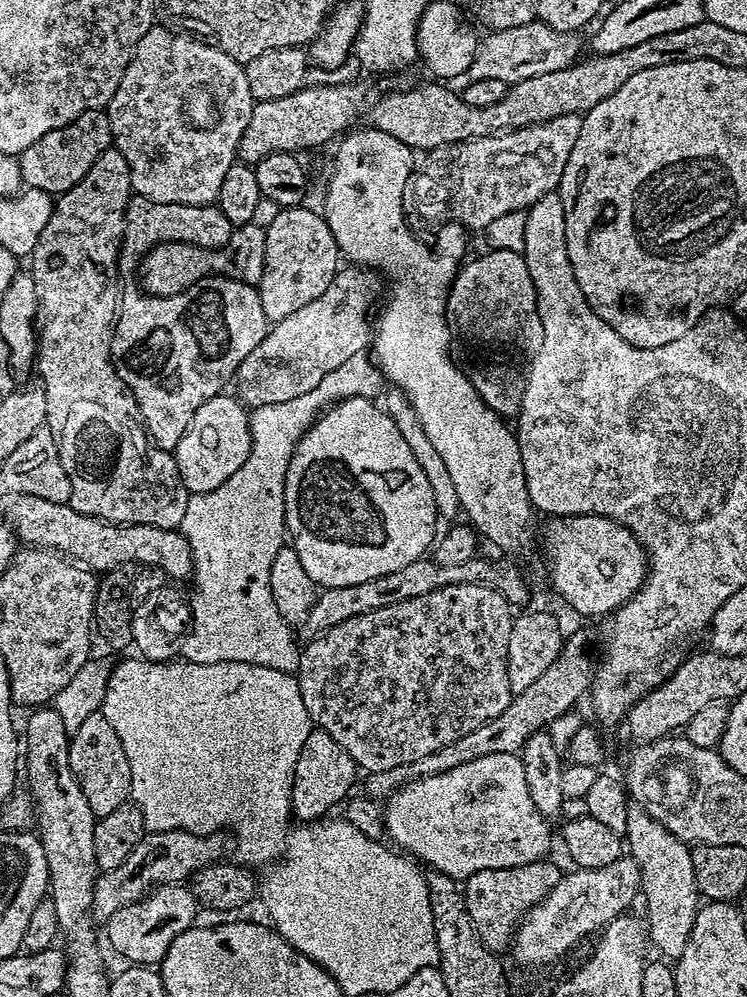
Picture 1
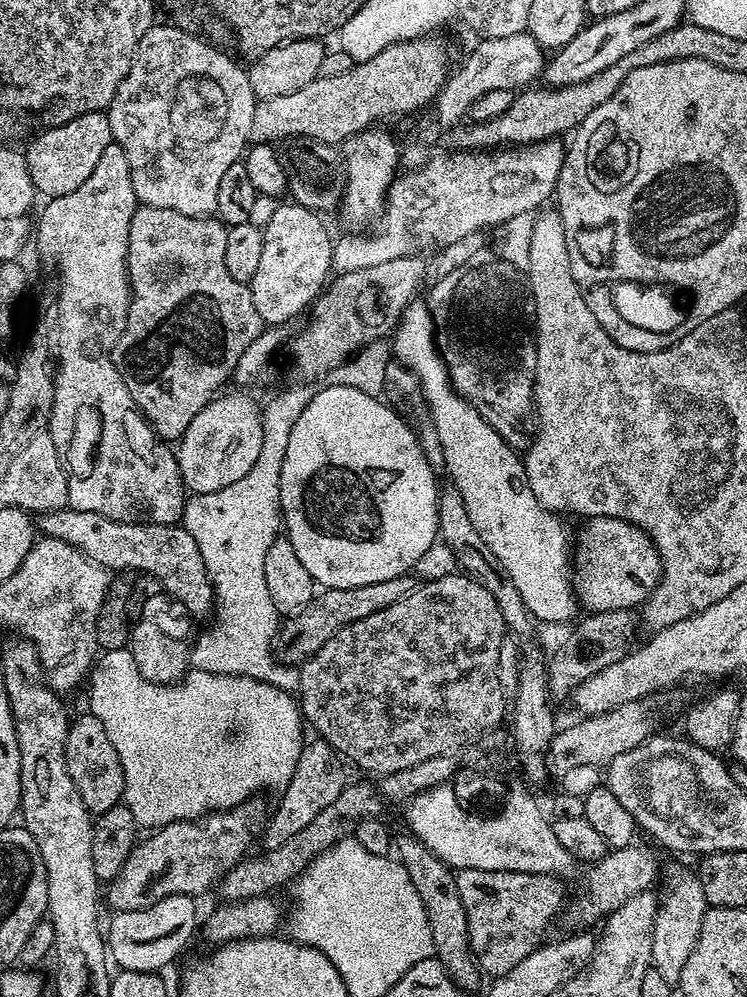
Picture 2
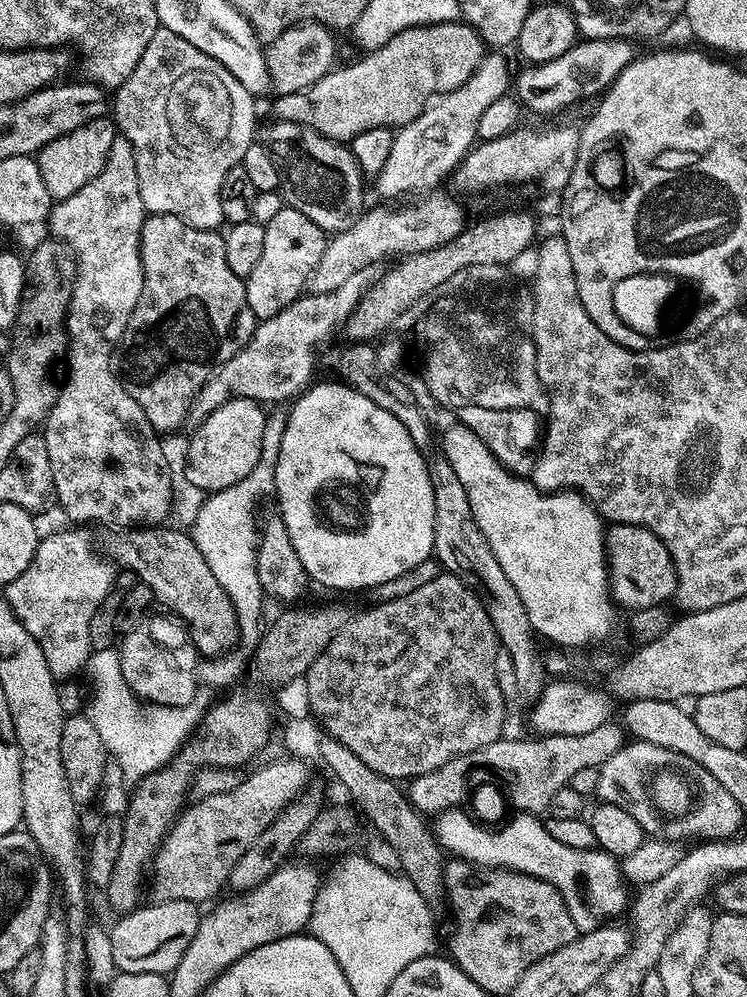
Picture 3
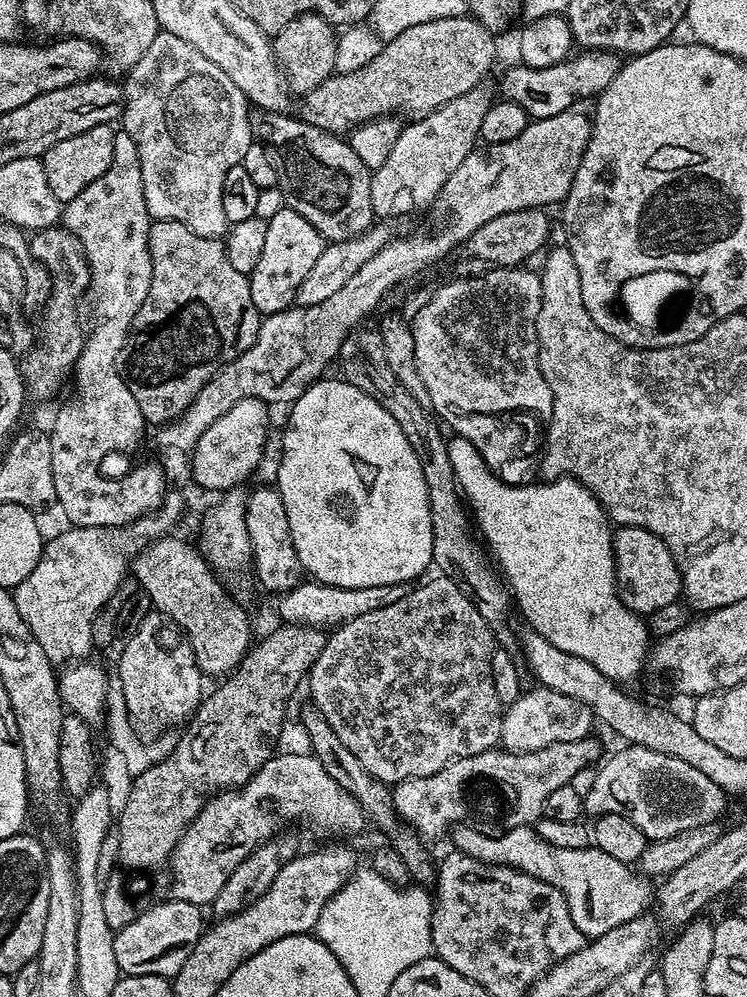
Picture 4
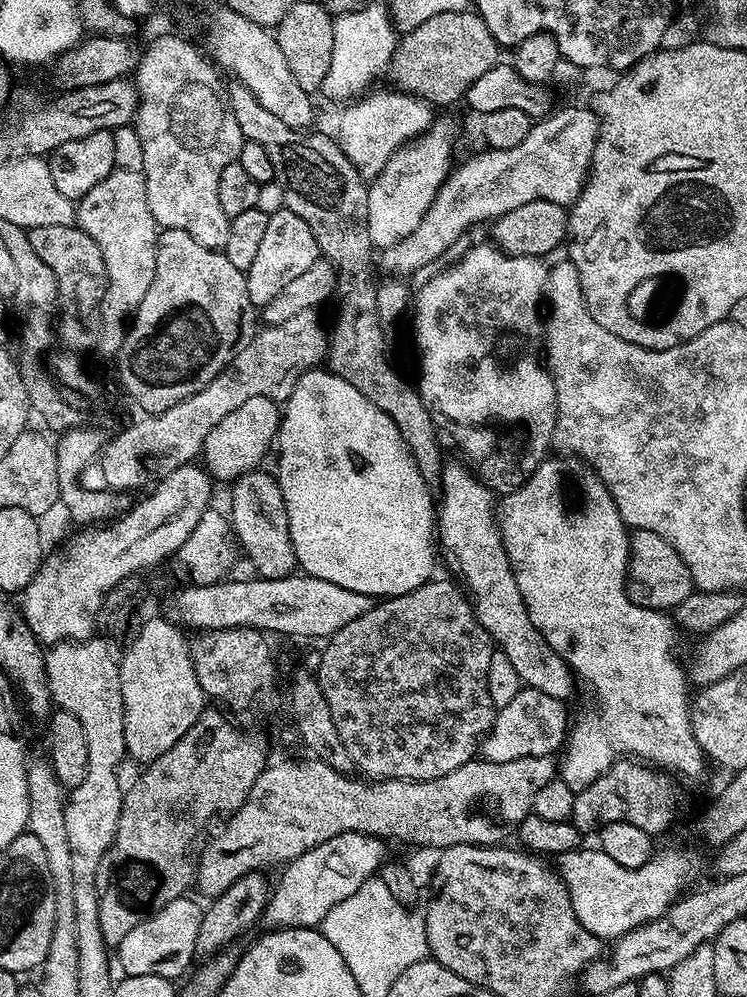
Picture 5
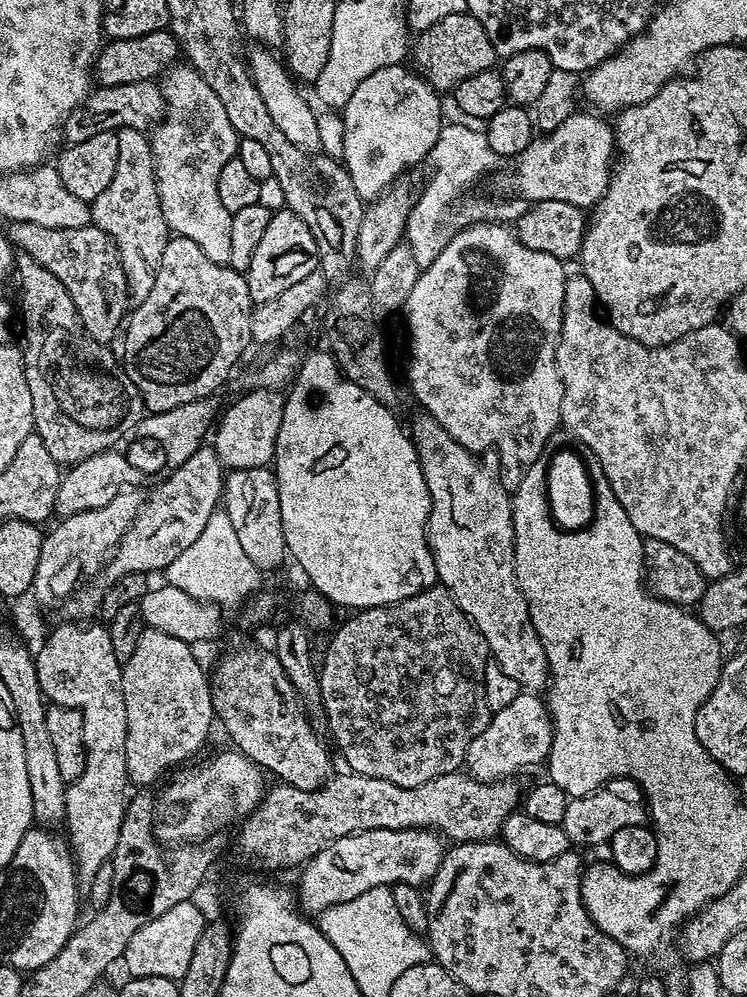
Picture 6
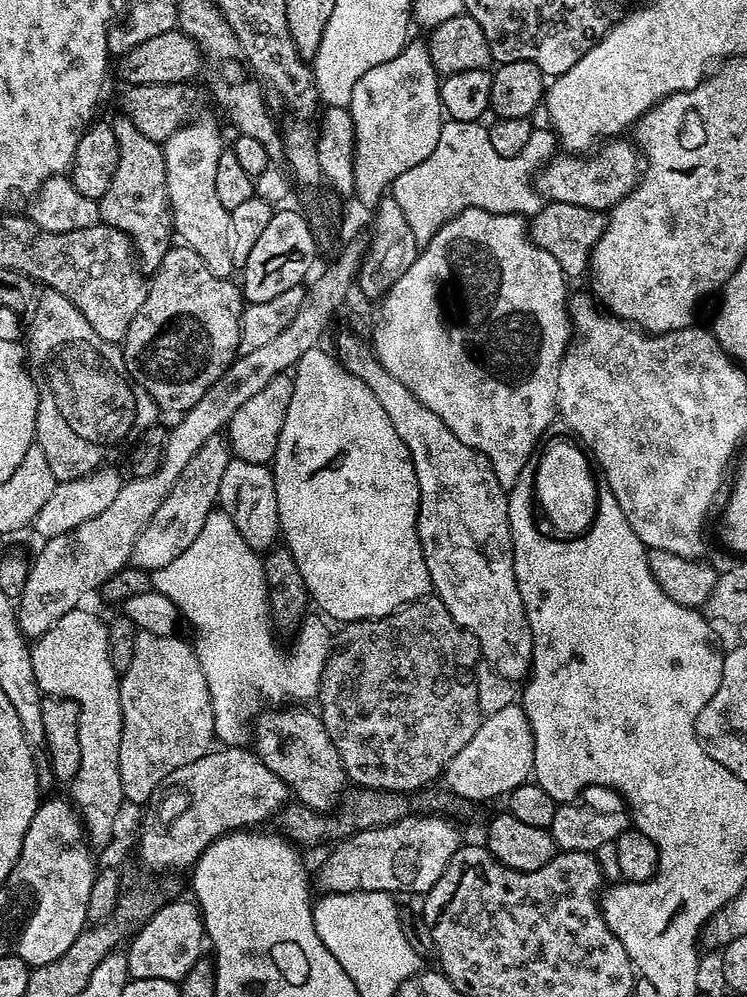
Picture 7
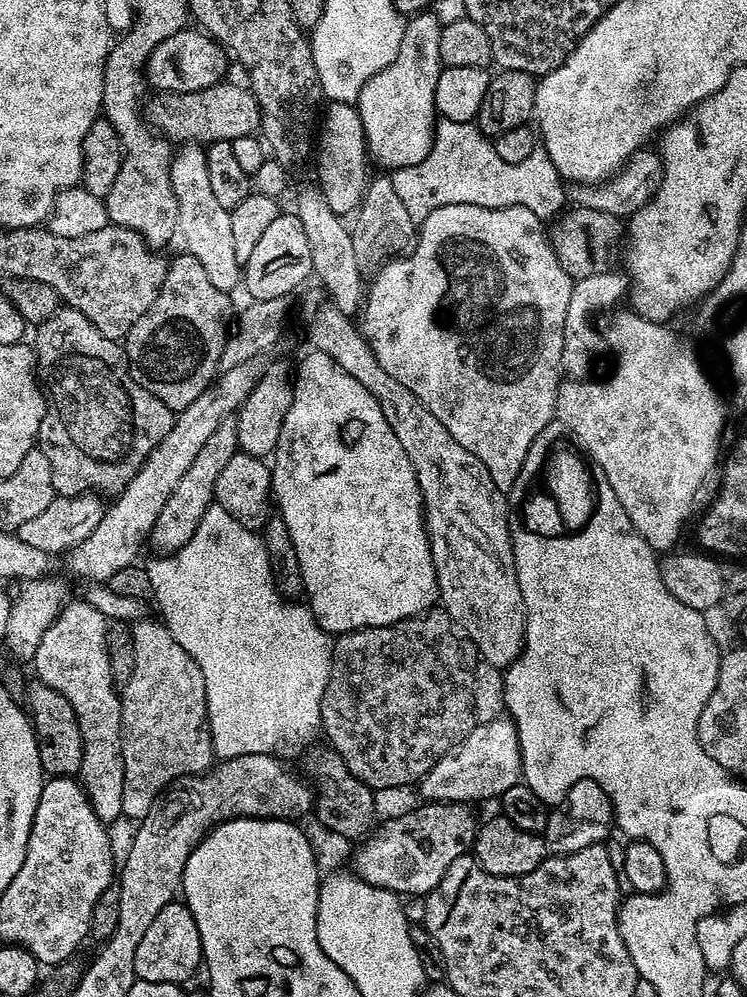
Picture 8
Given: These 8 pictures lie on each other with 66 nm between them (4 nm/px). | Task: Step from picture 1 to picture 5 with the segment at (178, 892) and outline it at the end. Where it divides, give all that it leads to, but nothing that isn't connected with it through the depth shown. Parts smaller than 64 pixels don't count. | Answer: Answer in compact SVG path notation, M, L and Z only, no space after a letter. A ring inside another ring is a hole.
M181 898L162 906L158 914L146 918L118 945L120 968L124 976L161 976L175 981L193 967L198 942L198 926L202 926L202 908L189 898Z

